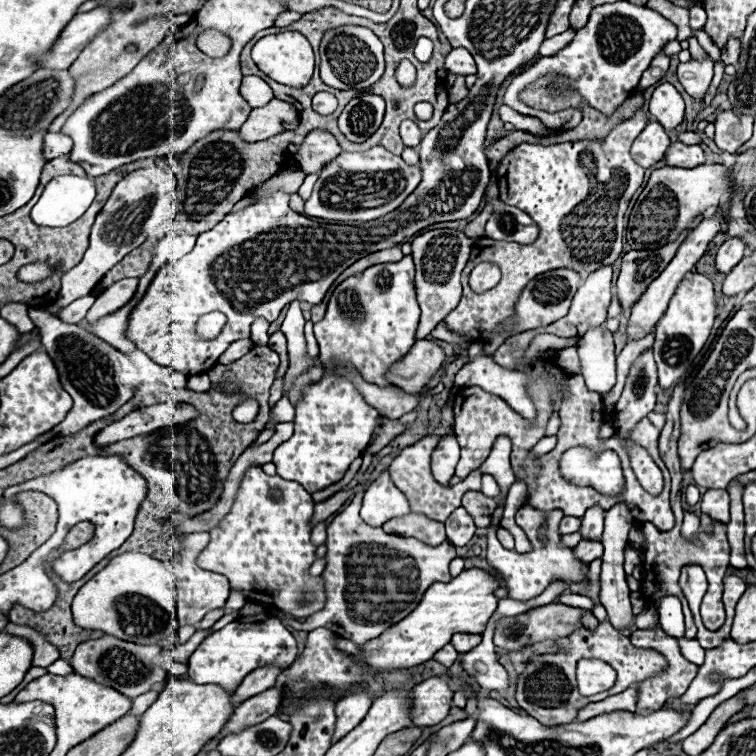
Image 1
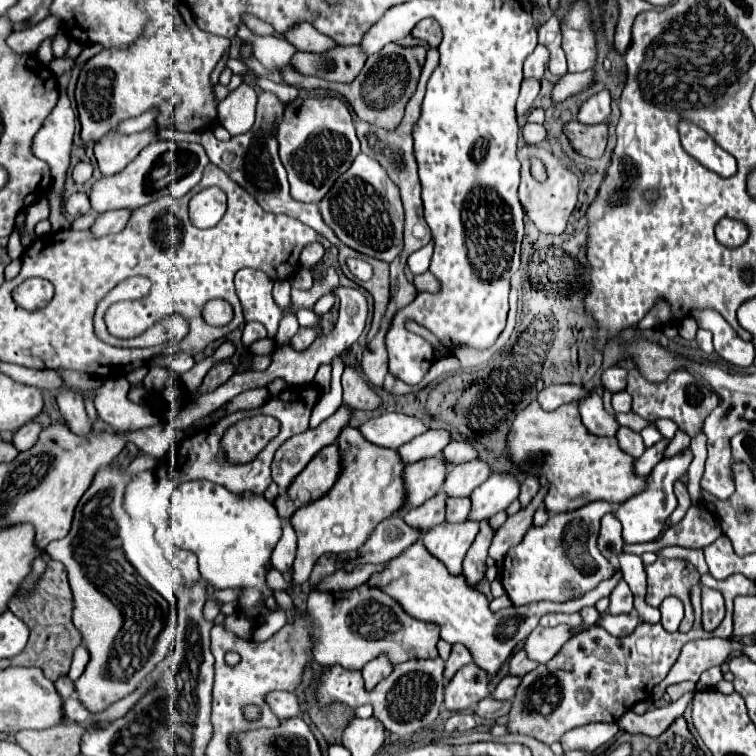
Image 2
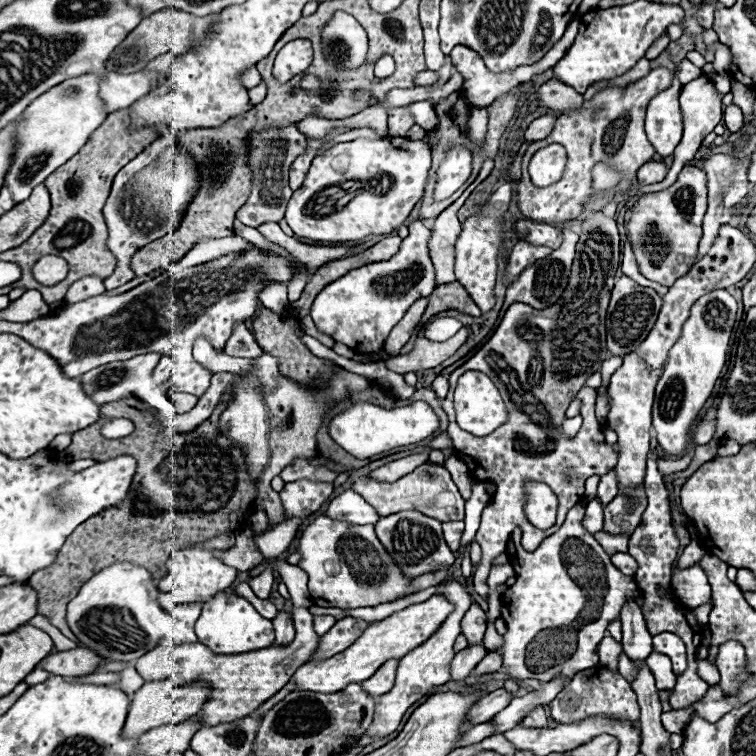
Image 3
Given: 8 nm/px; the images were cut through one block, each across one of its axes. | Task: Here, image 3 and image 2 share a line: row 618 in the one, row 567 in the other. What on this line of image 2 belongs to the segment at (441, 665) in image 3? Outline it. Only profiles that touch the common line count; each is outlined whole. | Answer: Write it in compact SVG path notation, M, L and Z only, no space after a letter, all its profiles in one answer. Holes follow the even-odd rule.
M460 522L460 524L438 524L424 534L426 550L438 558L450 574L462 572L462 560L478 534L478 522Z

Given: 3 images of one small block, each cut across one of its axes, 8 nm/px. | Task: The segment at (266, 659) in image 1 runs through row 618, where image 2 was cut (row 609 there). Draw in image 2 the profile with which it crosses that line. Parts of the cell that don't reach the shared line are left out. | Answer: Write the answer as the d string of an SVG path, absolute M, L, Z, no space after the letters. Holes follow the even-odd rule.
M208 480L182 482L170 500L168 528L176 546L196 552L198 570L208 584L238 590L238 612L246 616L254 628L262 626L266 616L278 610L274 590L266 584L266 566L282 536L282 520L264 496L234 496L230 490Z

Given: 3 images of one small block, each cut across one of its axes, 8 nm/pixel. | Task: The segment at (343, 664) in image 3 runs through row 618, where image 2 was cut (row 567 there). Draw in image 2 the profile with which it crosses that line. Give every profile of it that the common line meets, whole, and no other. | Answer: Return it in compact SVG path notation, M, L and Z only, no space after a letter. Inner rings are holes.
M416 542L416 544L408 546L400 556L392 558L392 562L388 562L382 572L372 574L370 580L368 580L368 586L376 586L382 592L386 592L388 596L392 596L404 608L404 612L408 612L416 620L436 622L440 626L440 638L442 640L446 640L450 644L462 642L472 652L474 662L480 668L484 668L490 676L494 676L500 670L500 666L510 658L516 644L520 644L522 640L528 638L528 634L538 626L538 620L544 614L550 614L550 612L580 612L586 606L594 606L600 598L610 596L610 592L620 582L620 578L622 578L620 570L616 570L616 576L612 576L612 580L600 582L596 586L596 590L586 592L584 596L574 598L570 602L562 602L562 604L558 604L558 602L536 602L536 604L510 606L510 608L502 608L498 612L490 612L488 600L482 592L468 586L468 582L462 574L452 576L444 568L444 564L440 560L436 560L424 548L422 542Z

